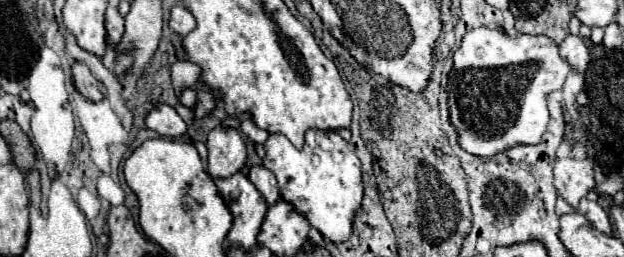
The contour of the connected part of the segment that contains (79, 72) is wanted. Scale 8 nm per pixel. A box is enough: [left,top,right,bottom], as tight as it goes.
[71,63,103,101]

